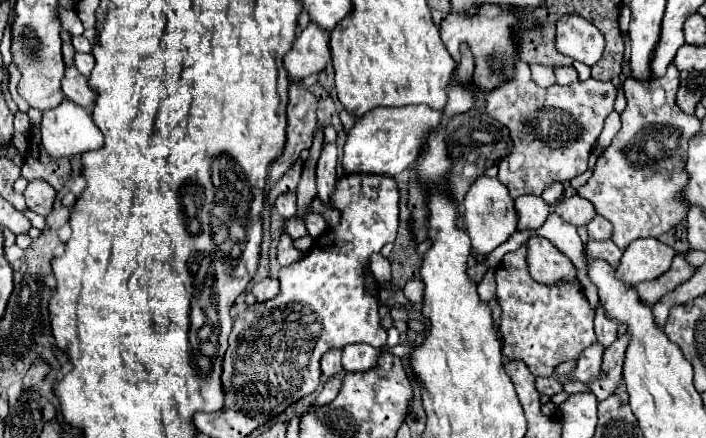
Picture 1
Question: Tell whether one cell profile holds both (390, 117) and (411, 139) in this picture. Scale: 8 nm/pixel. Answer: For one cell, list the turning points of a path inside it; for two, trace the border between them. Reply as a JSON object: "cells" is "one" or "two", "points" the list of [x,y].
{"cells":"one","points":[[407,121]]}

